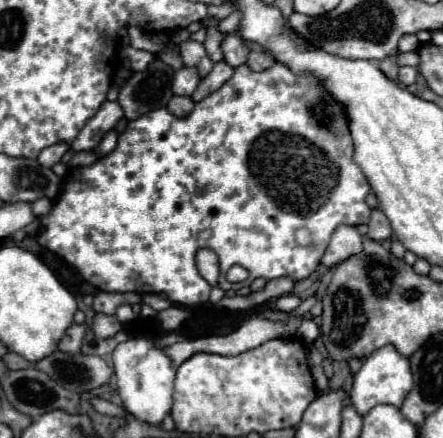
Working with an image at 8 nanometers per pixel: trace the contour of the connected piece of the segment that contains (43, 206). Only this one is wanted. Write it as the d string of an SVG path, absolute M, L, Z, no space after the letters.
M43 197L41 200L38 199L31 203L31 209L35 216L46 215L50 212L53 202L47 197Z

